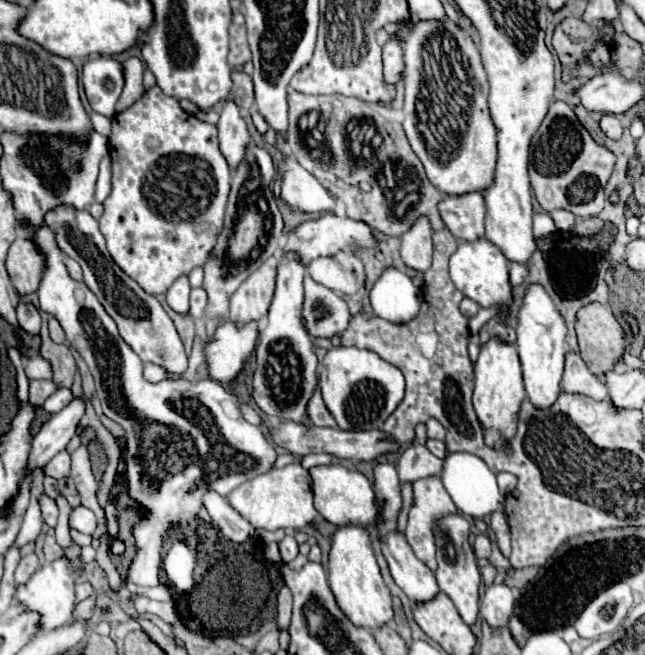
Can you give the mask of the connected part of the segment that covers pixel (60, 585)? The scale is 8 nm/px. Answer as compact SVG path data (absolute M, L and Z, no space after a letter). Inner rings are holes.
M58 558L54 562L48 562L44 566L40 566L34 576L30 576L30 580L26 584L20 584L16 588L16 602L20 604L20 608L24 612L38 612L40 614L40 630L52 630L52 628L60 628L66 622L72 620L74 614L74 604L76 604L76 572L68 566L68 562L64 558Z

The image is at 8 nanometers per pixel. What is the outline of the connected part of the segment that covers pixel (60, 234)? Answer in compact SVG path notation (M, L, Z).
M58 206L56 210L46 214L46 224L56 232L60 250L64 250L70 258L74 258L82 266L86 286L96 294L106 312L116 320L120 336L142 358L142 362L160 364L166 368L170 376L184 374L188 358L170 316L154 296L142 292L142 288L138 288L138 284L134 284L134 280L130 280L130 276L126 276L114 264L114 260L110 260L98 222L86 210L78 212L66 206Z

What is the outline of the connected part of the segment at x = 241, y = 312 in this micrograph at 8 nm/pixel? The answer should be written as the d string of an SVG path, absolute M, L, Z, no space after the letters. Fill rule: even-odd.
M272 256L254 274L250 274L230 298L230 322L242 326L264 318L274 298L274 280L276 258Z

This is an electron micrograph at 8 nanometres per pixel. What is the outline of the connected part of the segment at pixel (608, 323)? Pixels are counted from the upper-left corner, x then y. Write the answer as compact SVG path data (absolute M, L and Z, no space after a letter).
M590 302L590 304L586 304L586 308L580 308L578 316L576 316L576 334L578 334L580 356L596 376L612 370L614 364L624 354L624 332L608 304Z

